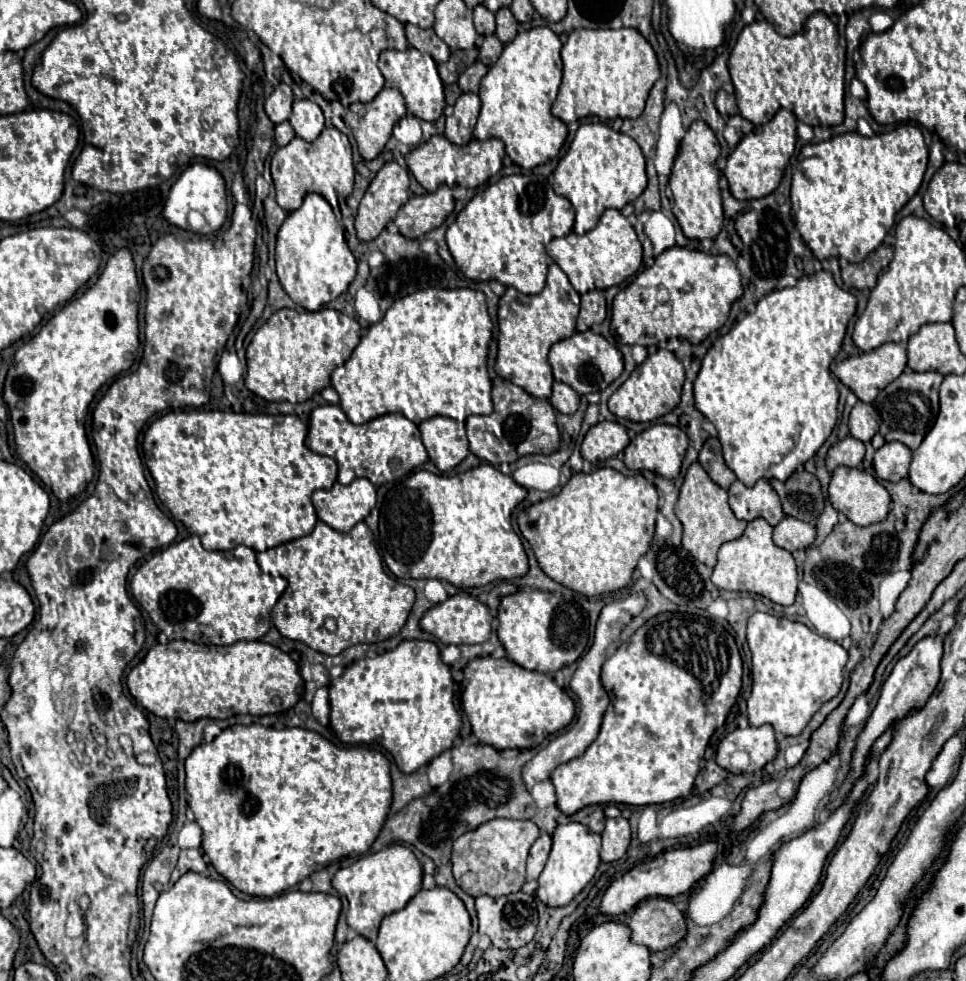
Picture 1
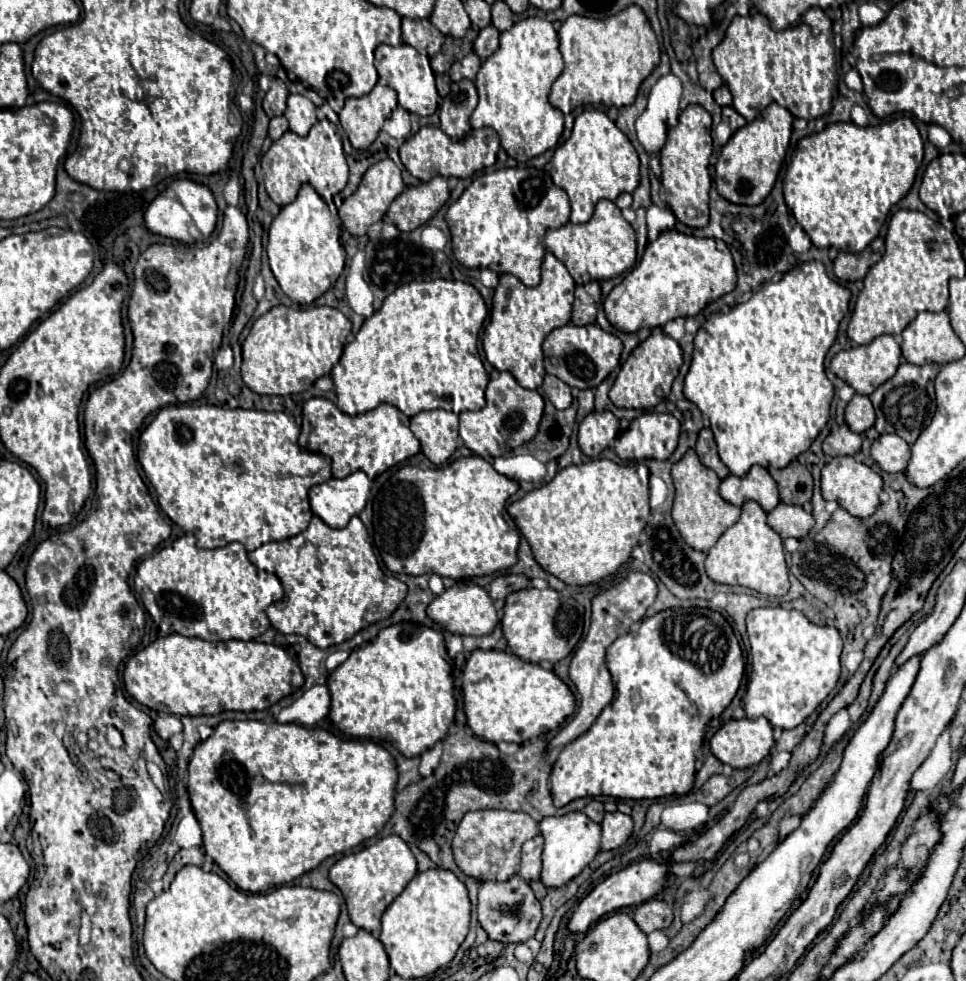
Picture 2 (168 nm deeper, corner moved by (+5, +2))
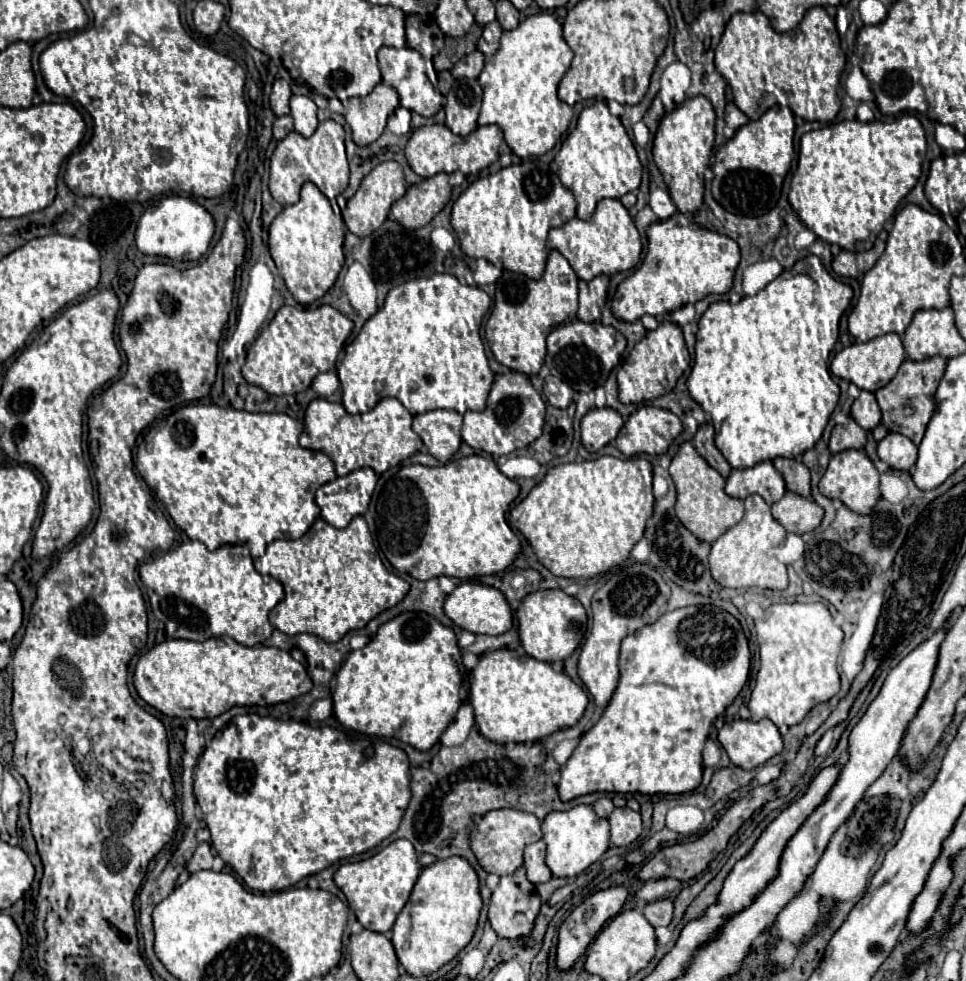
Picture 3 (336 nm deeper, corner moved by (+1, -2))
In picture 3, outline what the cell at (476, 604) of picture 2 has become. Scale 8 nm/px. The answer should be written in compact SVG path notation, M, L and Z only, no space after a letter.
M462 582L460 586L456 586L456 590L448 594L444 602L444 612L454 624L474 634L498 636L512 628L512 608L504 598L504 594L492 586L484 586L478 582Z

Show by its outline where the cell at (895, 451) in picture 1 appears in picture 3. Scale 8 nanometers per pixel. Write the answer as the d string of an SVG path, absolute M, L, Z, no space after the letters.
M890 432L886 438L878 442L878 456L892 470L910 470L916 464L918 448L906 436Z

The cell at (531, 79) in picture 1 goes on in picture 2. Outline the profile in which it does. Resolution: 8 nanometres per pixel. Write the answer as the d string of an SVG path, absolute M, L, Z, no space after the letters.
M542 18L520 20L500 34L496 54L492 54L478 72L476 90L480 100L470 116L472 128L494 128L506 154L518 162L528 162L530 158L544 154L548 148L554 148L564 130L564 116L550 106L548 94L562 68L564 62L554 26Z

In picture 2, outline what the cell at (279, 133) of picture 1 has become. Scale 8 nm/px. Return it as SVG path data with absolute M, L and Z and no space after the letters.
M276 116L270 120L270 138L278 140L288 130L288 120L284 116Z

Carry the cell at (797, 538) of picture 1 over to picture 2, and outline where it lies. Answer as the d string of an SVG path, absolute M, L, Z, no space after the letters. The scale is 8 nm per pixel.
M778 504L768 514L768 526L780 534L780 538L802 538L814 526L814 518L800 506Z

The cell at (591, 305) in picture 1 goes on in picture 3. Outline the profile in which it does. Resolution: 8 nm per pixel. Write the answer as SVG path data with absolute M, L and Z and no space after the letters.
M599 275L592 282L579 280L577 318L582 322L596 322L601 318L601 310L607 304L609 276Z

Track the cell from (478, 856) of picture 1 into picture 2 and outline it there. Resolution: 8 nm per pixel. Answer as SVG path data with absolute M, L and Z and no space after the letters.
M480 810L468 812L452 840L452 854L458 868L480 882L506 882L520 872L520 848L526 840L538 834L538 822L534 822L526 812L510 810Z

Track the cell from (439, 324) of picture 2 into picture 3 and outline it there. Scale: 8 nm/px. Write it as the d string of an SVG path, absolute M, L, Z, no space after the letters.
M446 272L394 286L386 296L384 306L366 320L360 334L346 346L344 358L336 366L346 412L364 414L372 410L378 400L388 396L398 398L412 416L438 408L456 410L460 414L468 410L484 410L494 380L480 340L480 324L488 308L490 298L482 288L462 284L456 276Z

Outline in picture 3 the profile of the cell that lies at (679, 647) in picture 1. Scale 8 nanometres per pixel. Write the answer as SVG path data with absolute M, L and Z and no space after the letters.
M712 604L706 606L686 606L678 608L672 612L662 614L654 624L648 624L634 634L626 636L622 640L622 650L620 650L620 682L614 690L614 696L610 698L608 706L604 708L600 720L580 738L574 754L570 760L560 768L562 778L558 784L558 794L564 802L584 796L590 792L642 792L642 794L682 794L682 792L692 792L694 788L700 786L702 780L702 748L708 738L708 730L714 724L714 720L724 714L724 710L734 702L734 698L740 694L742 686L748 680L748 670L750 670L750 650L748 650L748 640L742 632L740 622L728 614L722 608L716 608Z

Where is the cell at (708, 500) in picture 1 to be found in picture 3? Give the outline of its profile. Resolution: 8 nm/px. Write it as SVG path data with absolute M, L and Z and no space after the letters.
M692 442L680 444L670 464L670 476L678 492L676 516L702 542L714 542L720 534L724 534L724 530L732 528L744 516L744 502L724 492L724 478L696 452Z

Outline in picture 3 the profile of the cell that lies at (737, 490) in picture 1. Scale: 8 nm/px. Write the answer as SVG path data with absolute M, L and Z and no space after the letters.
M770 460L758 462L750 468L732 468L726 478L726 494L734 498L746 498L748 494L760 494L768 504L778 502L786 494L782 474Z

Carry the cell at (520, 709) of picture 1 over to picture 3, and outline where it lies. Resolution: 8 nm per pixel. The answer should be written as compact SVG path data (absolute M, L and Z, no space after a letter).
M500 648L500 650L482 654L480 662L472 670L470 704L474 708L474 718L476 718L480 732L492 742L506 744L506 742L542 740L550 736L552 732L576 726L588 706L588 696L576 682L572 682L564 672L556 672L548 662L536 660L522 650Z

